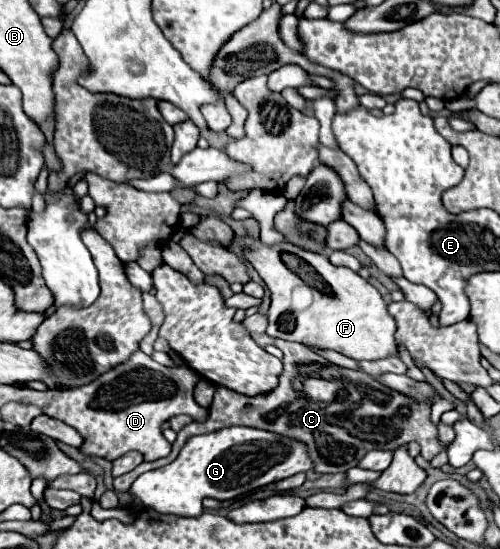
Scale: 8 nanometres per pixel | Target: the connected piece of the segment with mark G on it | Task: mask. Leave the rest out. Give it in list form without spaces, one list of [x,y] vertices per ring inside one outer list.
[[[229,427],[229,429],[219,429],[219,431],[213,431],[207,435],[191,437],[173,463],[139,475],[135,479],[135,483],[131,485],[129,493],[133,497],[137,497],[145,507],[155,509],[159,513],[171,513],[171,515],[181,515],[181,517],[199,517],[199,507],[205,497],[227,501],[227,499],[251,493],[267,483],[275,483],[289,475],[309,471],[311,467],[313,465],[307,455],[307,447],[295,439],[287,439],[287,437],[281,437],[281,435],[275,435],[269,431],[261,431],[261,429],[251,429],[251,427]]]

